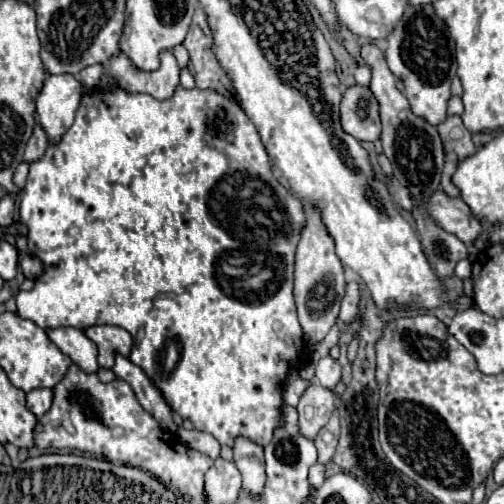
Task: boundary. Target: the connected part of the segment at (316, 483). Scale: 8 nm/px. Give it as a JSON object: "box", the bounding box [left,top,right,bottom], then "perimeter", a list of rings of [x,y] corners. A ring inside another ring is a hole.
{"box":[308,463,324,489],"perimeter":[[[314,463],[308,471],[308,483],[312,485],[312,489],[320,487],[320,483],[324,483],[324,465],[322,463]]]}

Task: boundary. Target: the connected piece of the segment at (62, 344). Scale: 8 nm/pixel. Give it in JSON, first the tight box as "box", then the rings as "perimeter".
{"box":[48,327,98,373],"perimeter":[[[58,327],[48,329],[48,337],[58,345],[64,355],[68,355],[82,371],[96,373],[98,371],[98,355],[96,343],[92,343],[82,329],[76,327]]]}

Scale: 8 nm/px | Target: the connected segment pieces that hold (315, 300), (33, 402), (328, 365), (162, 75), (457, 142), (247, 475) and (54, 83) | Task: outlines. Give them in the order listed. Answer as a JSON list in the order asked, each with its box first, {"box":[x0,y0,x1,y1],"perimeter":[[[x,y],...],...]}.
[{"box":[294,207,346,345],"perimeter":[[[308,207],[306,209],[306,227],[302,231],[298,249],[296,249],[296,267],[294,267],[294,299],[298,307],[298,321],[302,327],[302,337],[308,345],[318,343],[326,337],[330,327],[338,319],[340,301],[346,291],[344,267],[334,253],[334,243],[328,231],[324,231],[324,223],[320,219],[320,211]]]},{"box":[26,389,52,415],"perimeter":[[[34,389],[30,393],[26,393],[26,407],[36,415],[44,415],[48,411],[48,407],[52,405],[52,391],[50,389]]]},{"box":[316,357,342,387],"perimeter":[[[324,357],[316,363],[316,381],[318,383],[324,383],[324,387],[336,387],[336,383],[340,381],[340,373],[342,373],[342,367],[336,359],[332,357]]]},{"box":[104,51,180,99],"perimeter":[[[172,51],[160,53],[160,67],[156,71],[140,71],[128,59],[126,53],[118,53],[104,65],[104,75],[118,81],[118,85],[130,93],[148,93],[156,99],[172,97],[176,89],[180,67]]]},{"box":[438,115,476,197],"perimeter":[[[448,115],[446,121],[438,125],[438,133],[444,143],[444,153],[446,153],[446,163],[444,163],[444,173],[442,173],[442,189],[446,195],[458,197],[458,189],[452,185],[450,177],[456,171],[460,159],[466,159],[476,151],[472,143],[472,133],[464,127],[462,119],[458,115]]]},{"box":[232,437,264,497],"perimeter":[[[236,437],[234,439],[234,447],[232,447],[232,463],[236,465],[236,469],[242,475],[242,495],[250,495],[250,497],[258,497],[262,495],[264,489],[264,449],[246,439],[246,437]]]},{"box":[36,75,82,139],"perimeter":[[[48,75],[44,79],[36,99],[36,115],[40,115],[48,139],[56,139],[56,135],[62,135],[72,125],[80,95],[82,83],[74,75]]]}]

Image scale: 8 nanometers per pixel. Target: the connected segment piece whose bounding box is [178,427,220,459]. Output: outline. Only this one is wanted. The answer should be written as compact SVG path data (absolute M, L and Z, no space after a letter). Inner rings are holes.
M180 427L178 429L178 437L180 437L180 441L186 447L192 447L192 449L196 449L200 453L206 453L212 459L216 459L220 455L220 443L212 435L208 435L208 433L194 431L194 429L192 431L186 431L186 429Z

